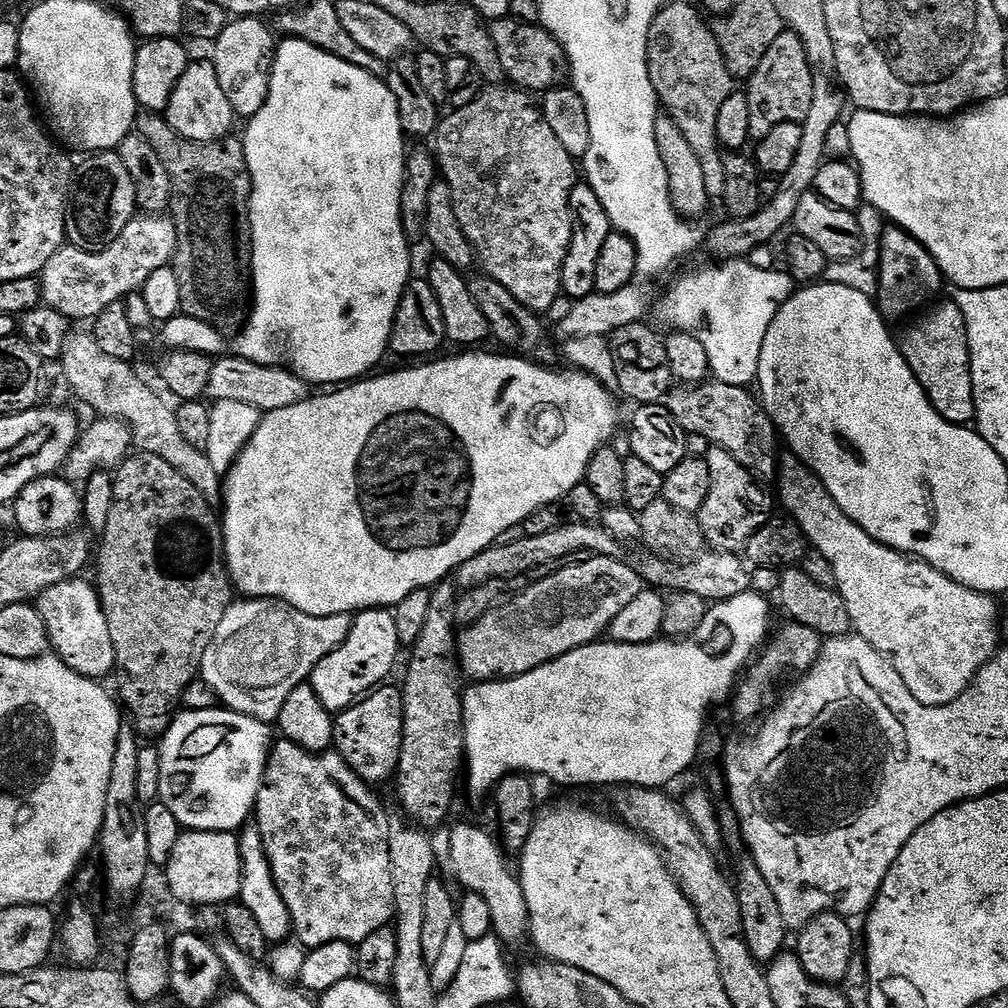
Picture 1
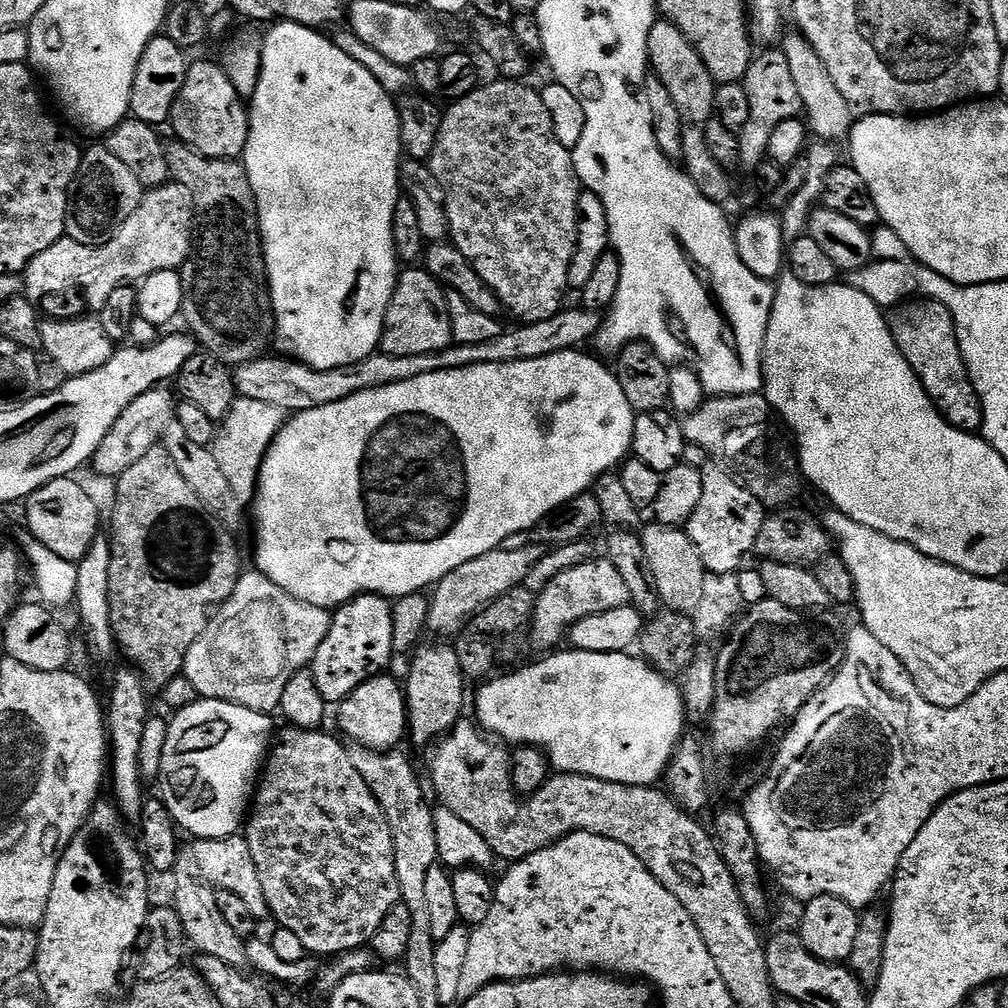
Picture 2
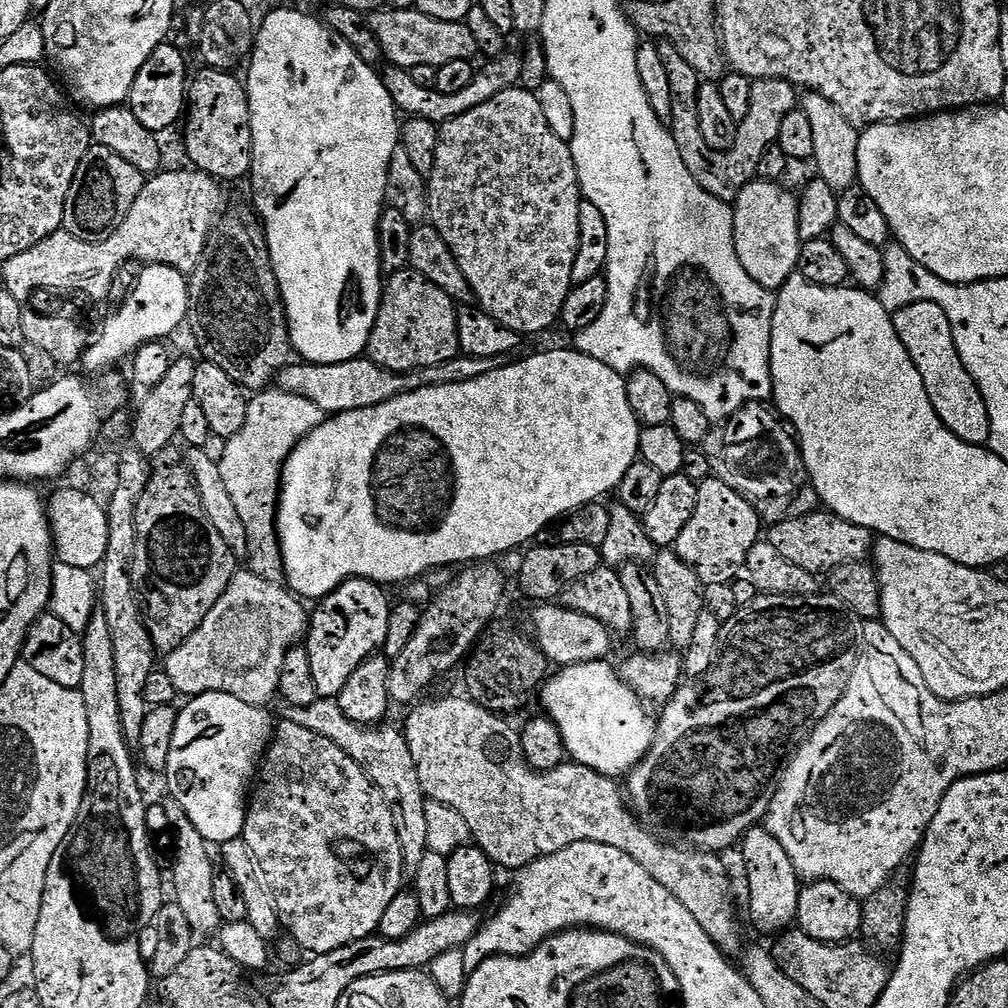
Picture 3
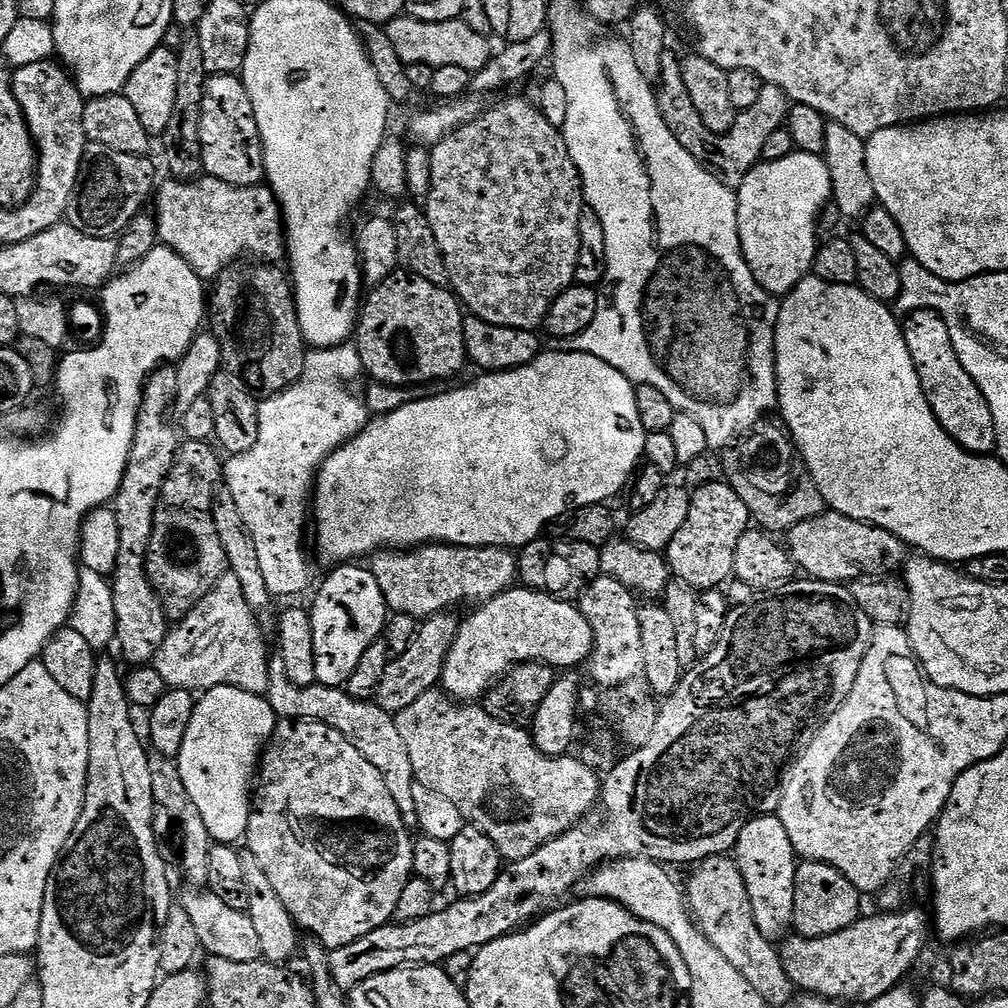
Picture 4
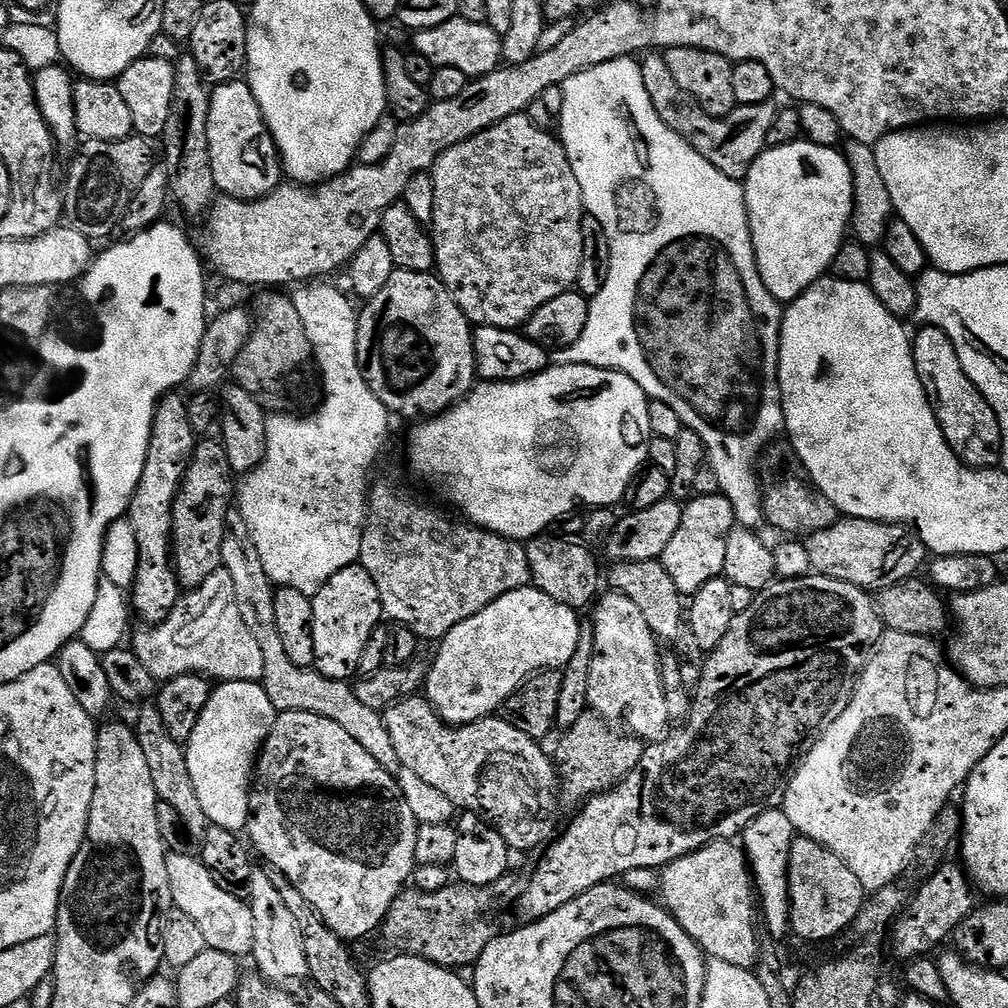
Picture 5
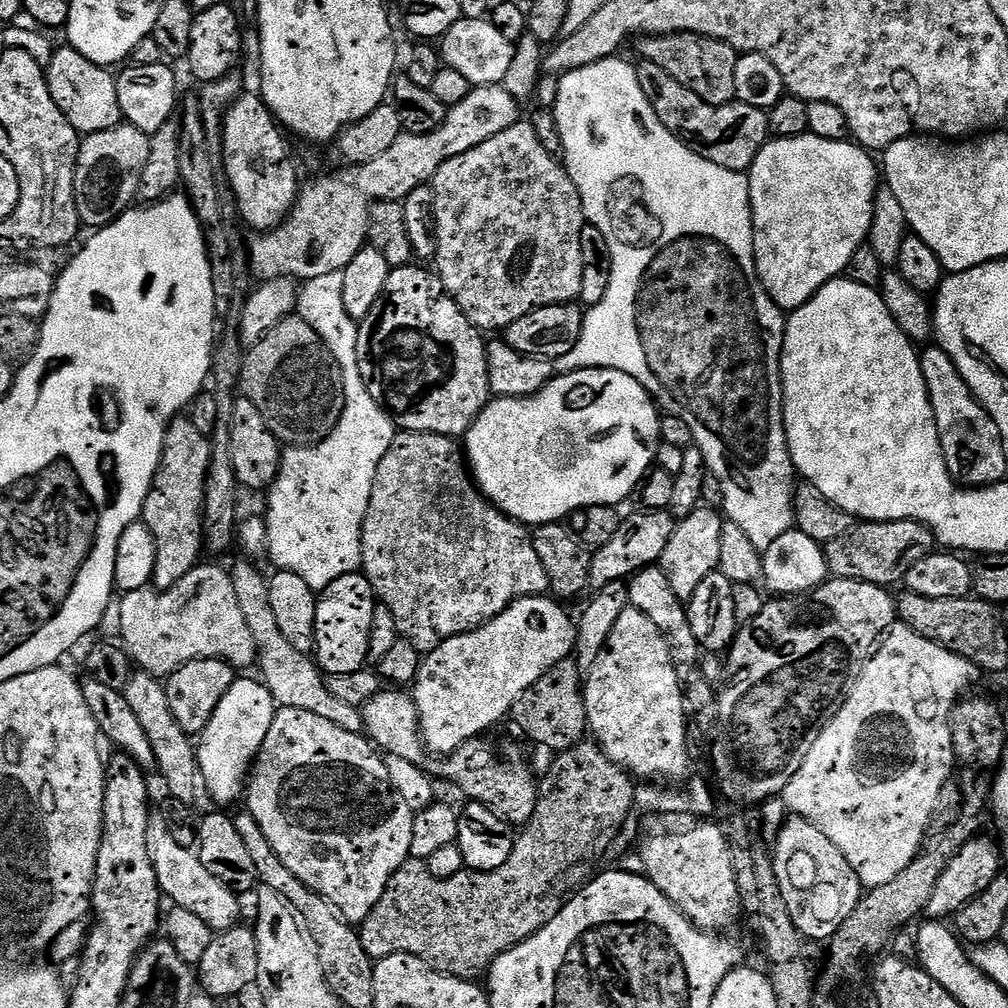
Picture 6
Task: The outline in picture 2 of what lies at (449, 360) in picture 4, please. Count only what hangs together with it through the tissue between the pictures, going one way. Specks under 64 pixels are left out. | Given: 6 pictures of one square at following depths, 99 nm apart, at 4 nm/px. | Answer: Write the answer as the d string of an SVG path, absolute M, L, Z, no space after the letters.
M408 266L397 275L396 289L386 310L379 351L391 356L434 354L454 343L446 289L423 266Z

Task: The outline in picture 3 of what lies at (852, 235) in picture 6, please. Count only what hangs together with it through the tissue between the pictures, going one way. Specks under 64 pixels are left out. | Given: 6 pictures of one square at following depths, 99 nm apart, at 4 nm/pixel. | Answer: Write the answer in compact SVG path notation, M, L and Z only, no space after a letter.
M757 178L741 190L732 208L738 262L742 262L746 274L750 274L758 286L769 290L778 290L794 275L800 257L802 233L799 230L798 200L784 186L780 182Z

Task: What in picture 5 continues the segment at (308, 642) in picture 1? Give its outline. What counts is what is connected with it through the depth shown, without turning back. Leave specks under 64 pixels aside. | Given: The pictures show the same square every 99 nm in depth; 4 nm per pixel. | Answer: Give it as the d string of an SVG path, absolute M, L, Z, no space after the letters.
M227 595L224 596L214 597L197 620L194 613L177 610L159 626L141 627L141 632L133 638L130 648L136 653L138 662L142 662L146 670L150 670L150 674L157 682L193 674L211 678L216 682L263 681L262 650L258 650L254 634L243 630L220 632L234 620L233 601Z

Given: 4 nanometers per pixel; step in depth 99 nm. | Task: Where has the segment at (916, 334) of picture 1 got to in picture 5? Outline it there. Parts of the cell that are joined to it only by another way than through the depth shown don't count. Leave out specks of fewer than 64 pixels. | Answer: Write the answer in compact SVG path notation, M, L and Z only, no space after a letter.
M924 326L919 330L921 332L917 336L915 333L911 337L914 366L946 442L967 468L996 468L1000 464L1000 427L994 410L986 398L982 398L974 382L966 378L966 370L962 370L962 362L958 362L958 354L954 350L954 342L950 342L950 338L937 328Z

